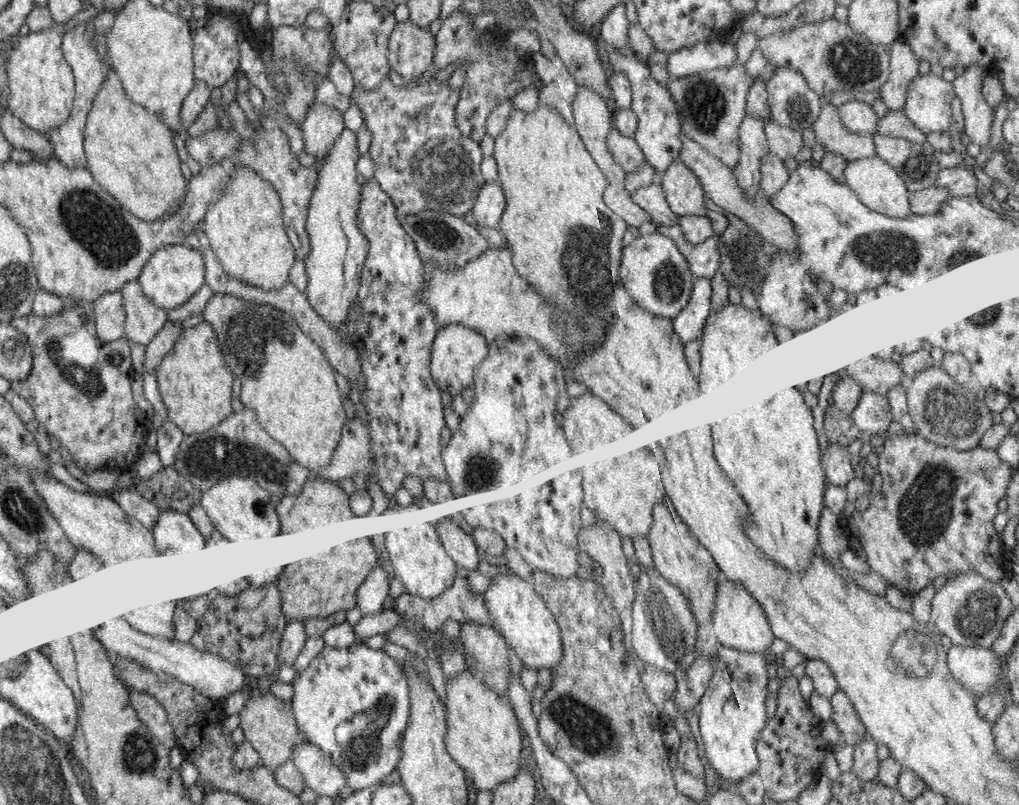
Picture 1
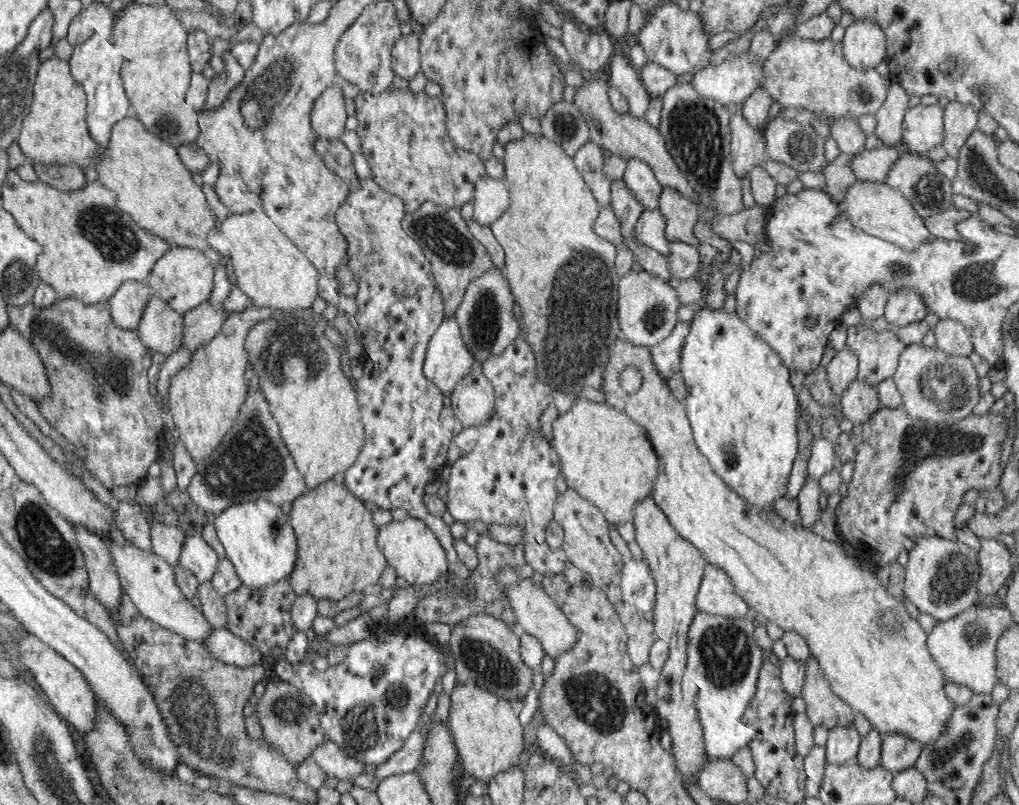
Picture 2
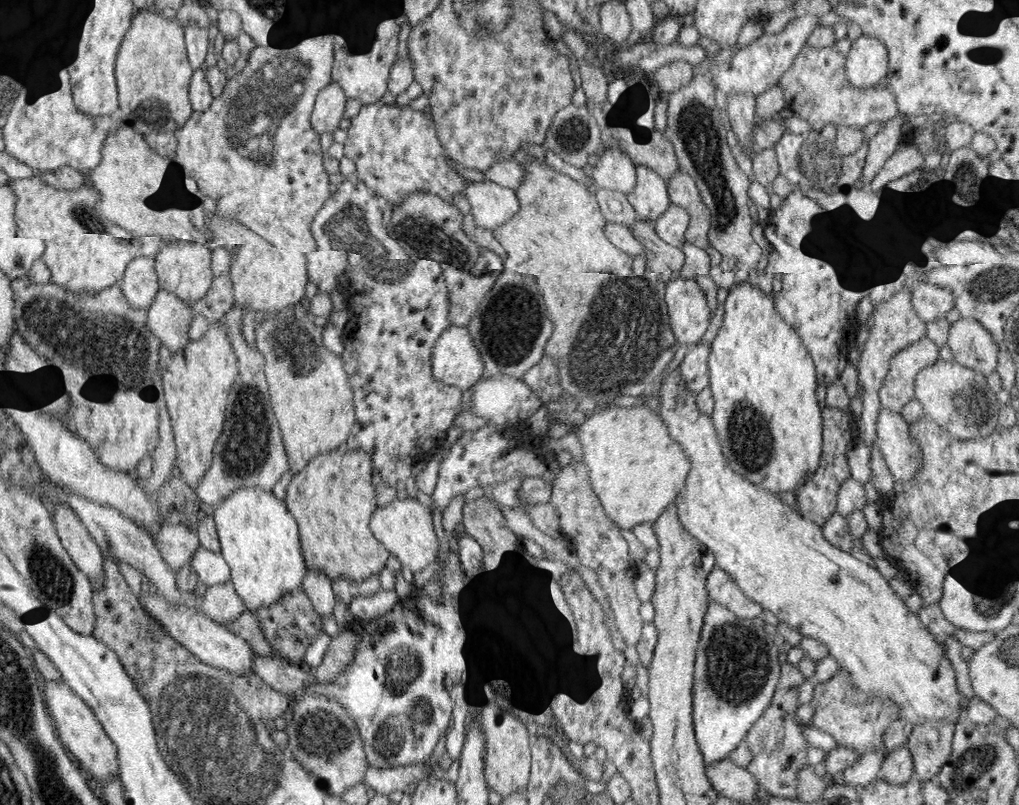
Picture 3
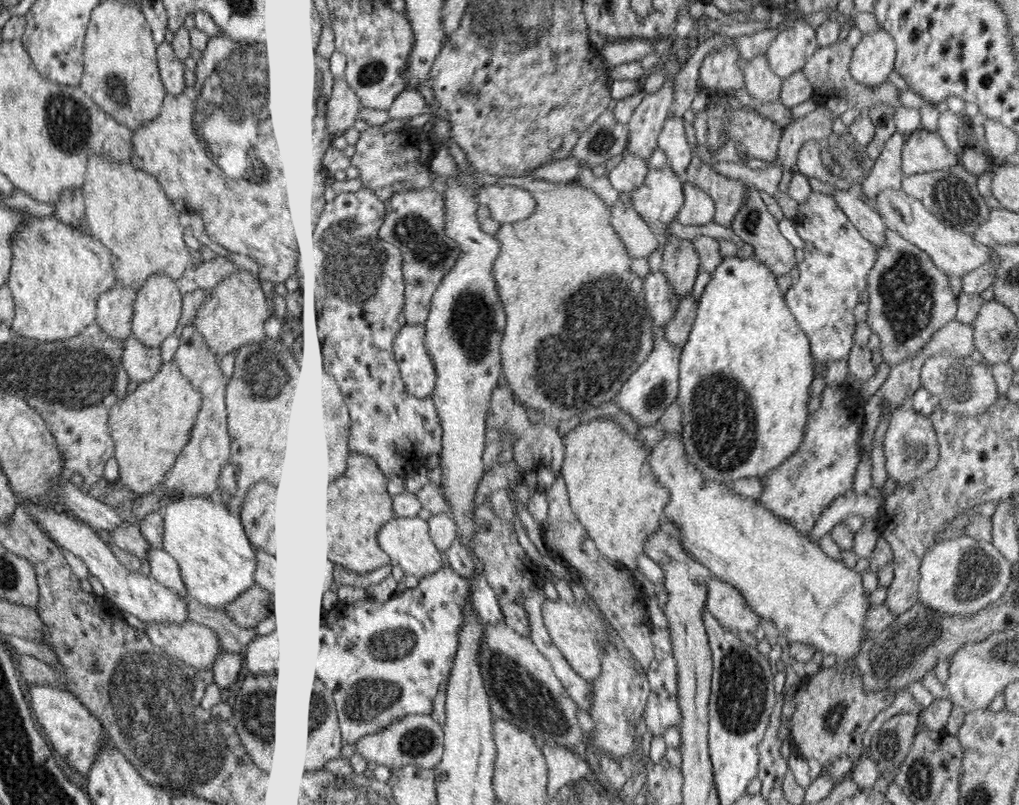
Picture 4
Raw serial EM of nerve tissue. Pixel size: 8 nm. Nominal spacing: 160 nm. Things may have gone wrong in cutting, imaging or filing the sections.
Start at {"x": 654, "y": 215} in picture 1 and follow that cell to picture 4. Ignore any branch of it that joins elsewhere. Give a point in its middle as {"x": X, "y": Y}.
{"x": 698, "y": 211}

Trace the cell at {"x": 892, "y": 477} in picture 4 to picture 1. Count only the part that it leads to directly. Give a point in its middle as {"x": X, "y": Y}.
{"x": 871, "y": 415}

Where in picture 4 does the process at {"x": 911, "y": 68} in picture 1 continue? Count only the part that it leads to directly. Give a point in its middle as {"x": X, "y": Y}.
{"x": 886, "y": 173}

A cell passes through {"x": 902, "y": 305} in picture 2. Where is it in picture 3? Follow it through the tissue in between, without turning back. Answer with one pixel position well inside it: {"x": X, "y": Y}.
{"x": 928, "y": 302}

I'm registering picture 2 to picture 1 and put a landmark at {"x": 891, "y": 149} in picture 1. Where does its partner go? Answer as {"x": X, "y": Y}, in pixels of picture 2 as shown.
{"x": 894, "y": 174}

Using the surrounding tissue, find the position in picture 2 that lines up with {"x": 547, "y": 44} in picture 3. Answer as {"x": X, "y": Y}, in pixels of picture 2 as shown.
{"x": 548, "y": 41}

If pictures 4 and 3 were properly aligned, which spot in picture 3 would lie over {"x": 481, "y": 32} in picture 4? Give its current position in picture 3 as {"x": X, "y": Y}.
{"x": 454, "y": 17}

